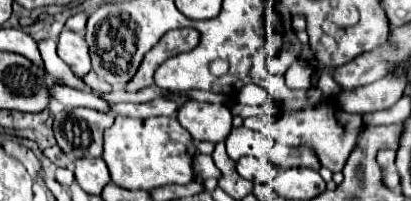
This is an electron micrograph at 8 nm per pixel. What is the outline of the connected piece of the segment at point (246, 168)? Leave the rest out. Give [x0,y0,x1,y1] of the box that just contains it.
[236,157,278,183]

